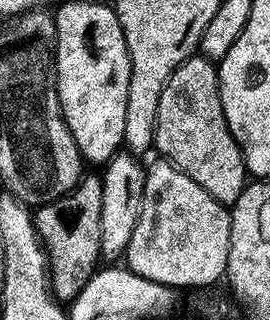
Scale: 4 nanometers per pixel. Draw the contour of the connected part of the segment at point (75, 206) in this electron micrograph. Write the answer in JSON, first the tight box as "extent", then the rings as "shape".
{"extent":[35,173,103,304],"shape":[[[88,173],[75,189],[61,199],[45,202],[35,208],[36,231],[47,250],[49,268],[68,263],[68,277],[58,277],[58,283],[52,283],[52,294],[61,304],[71,304],[72,300],[78,298],[101,266],[103,192],[103,178],[99,174]]]}

